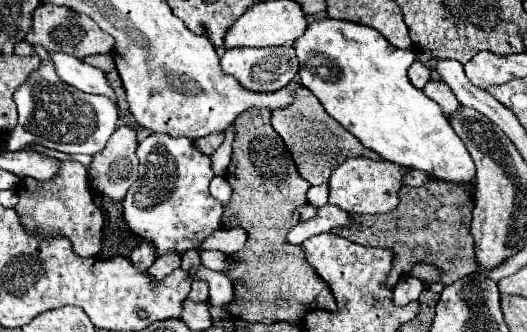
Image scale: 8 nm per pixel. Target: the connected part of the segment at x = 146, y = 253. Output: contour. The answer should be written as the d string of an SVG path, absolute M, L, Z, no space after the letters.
M141 242L131 252L131 258L137 262L137 266L141 266L141 270L147 270L155 262L155 246L151 246L151 242Z

